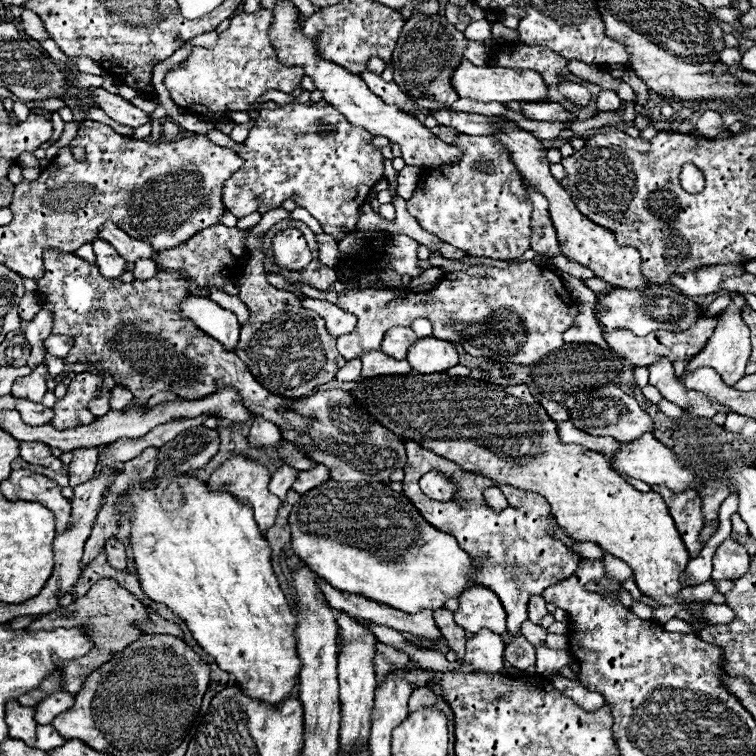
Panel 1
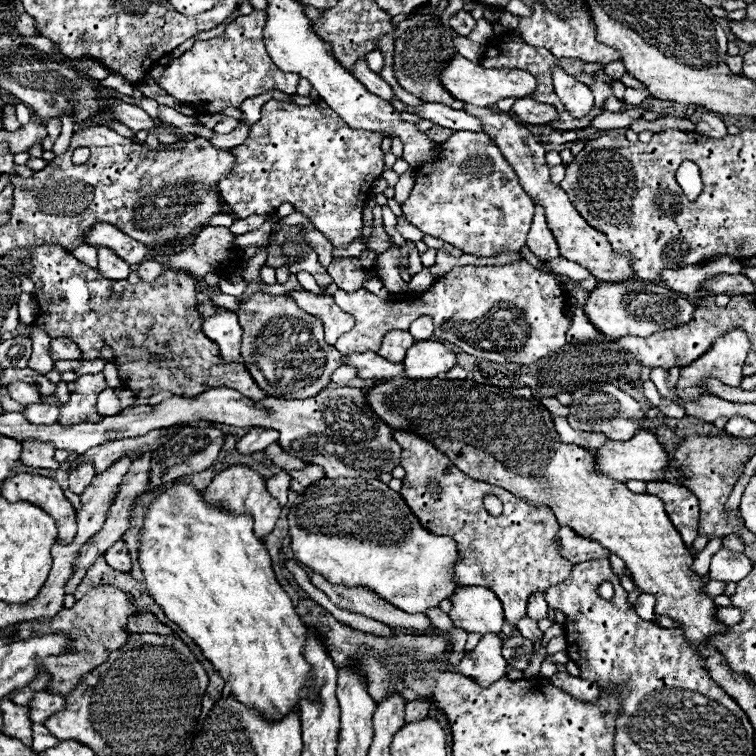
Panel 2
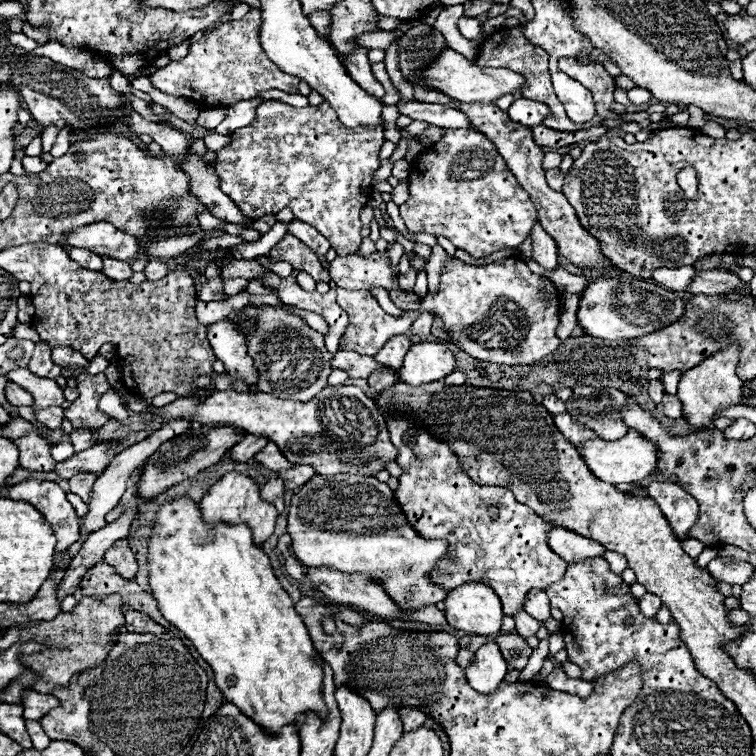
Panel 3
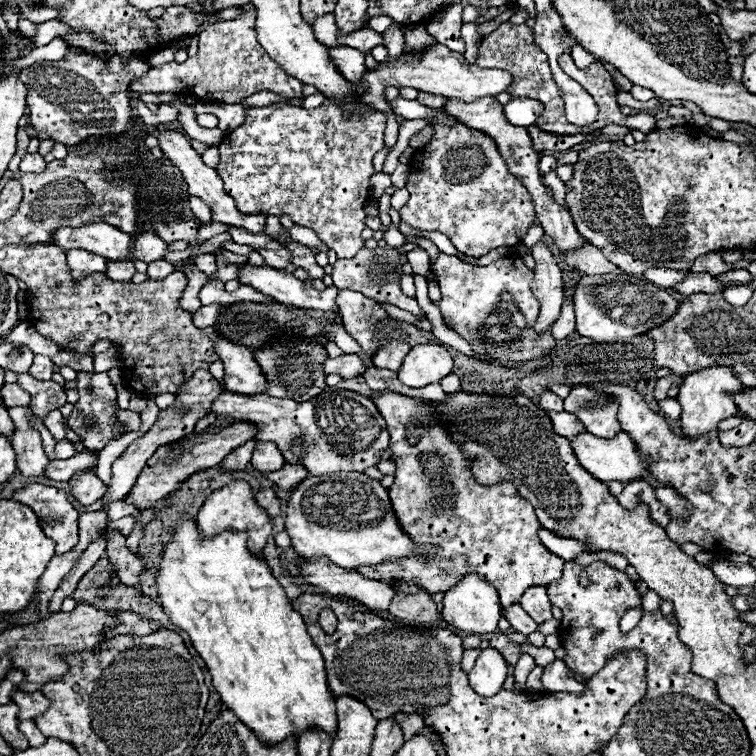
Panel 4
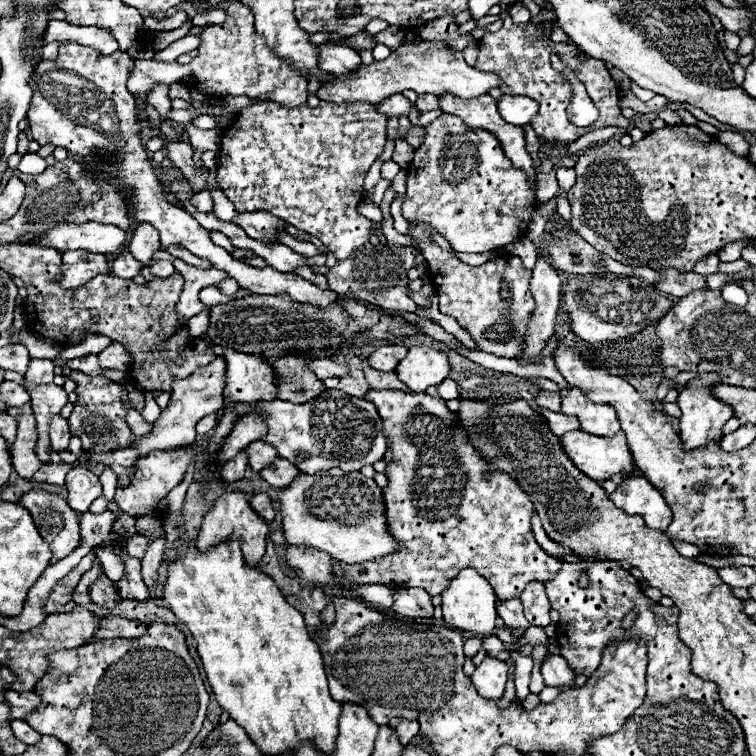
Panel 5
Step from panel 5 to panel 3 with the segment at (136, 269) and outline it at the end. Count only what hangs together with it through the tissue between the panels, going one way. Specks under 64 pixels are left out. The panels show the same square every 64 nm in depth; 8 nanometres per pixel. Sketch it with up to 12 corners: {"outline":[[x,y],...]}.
{"outline":[[104,258],[110,280],[130,280],[130,262]]}

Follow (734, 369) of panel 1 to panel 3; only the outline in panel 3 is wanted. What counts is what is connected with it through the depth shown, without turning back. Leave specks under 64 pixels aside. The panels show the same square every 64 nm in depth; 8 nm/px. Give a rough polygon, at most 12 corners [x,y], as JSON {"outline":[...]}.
{"outline":[[738,346],[682,374],[678,398],[692,428],[710,428],[742,400]]}

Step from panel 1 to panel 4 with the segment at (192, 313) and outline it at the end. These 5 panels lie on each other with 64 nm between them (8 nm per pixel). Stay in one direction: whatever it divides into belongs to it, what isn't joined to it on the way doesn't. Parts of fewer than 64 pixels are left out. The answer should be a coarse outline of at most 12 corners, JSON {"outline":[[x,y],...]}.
{"outline":[[218,336],[224,390],[264,394],[268,382],[250,348]]}

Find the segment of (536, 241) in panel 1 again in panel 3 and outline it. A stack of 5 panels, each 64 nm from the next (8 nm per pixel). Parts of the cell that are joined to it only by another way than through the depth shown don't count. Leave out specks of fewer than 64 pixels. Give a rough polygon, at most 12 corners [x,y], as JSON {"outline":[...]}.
{"outline":[[540,222],[532,228],[532,260],[546,272],[558,268],[556,242]]}

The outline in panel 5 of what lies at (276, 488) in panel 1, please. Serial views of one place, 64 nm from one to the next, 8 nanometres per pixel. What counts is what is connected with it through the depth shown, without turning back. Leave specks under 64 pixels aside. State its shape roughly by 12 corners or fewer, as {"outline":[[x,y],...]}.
{"outline":[[266,492],[252,496],[250,506],[264,518],[274,520],[276,510]]}

